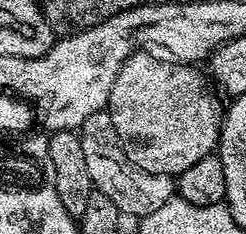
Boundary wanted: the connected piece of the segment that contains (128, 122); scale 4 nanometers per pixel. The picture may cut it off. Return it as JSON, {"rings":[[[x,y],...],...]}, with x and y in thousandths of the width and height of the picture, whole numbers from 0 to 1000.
{"rings":[[[553,222],[508,256],[476,342],[459,342],[431,466],[516,679],[557,718],[610,744],[724,752],[886,628],[915,453],[890,440],[894,406],[866,380],[846,321],[809,295],[793,274],[671,265],[577,222]]]}

